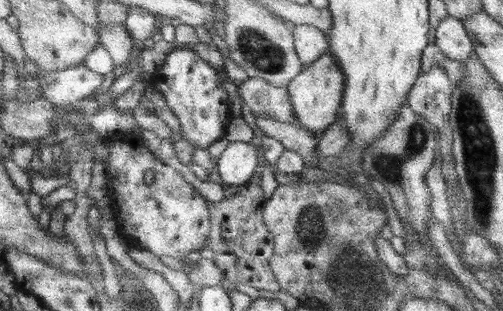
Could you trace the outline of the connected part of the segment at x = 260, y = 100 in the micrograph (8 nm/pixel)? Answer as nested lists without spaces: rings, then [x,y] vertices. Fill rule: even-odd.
[[[248,78],[238,86],[238,95],[255,117],[298,123],[289,89],[276,87],[261,78]]]

